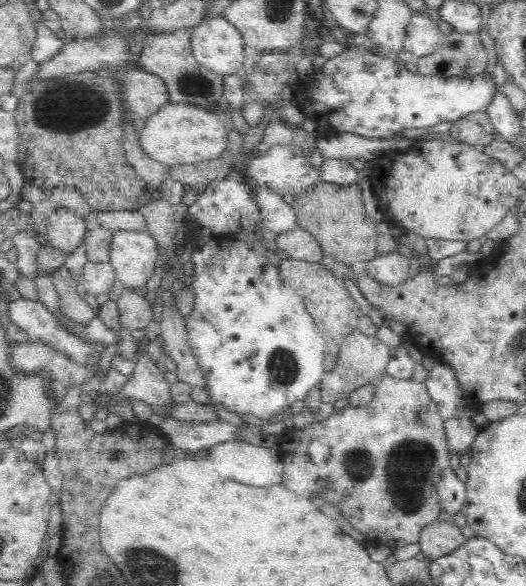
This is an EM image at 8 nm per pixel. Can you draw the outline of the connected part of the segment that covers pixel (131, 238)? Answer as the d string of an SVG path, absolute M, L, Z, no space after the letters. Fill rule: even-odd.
M117 231L109 249L116 279L125 289L143 286L155 273L159 257L157 240L144 231Z

